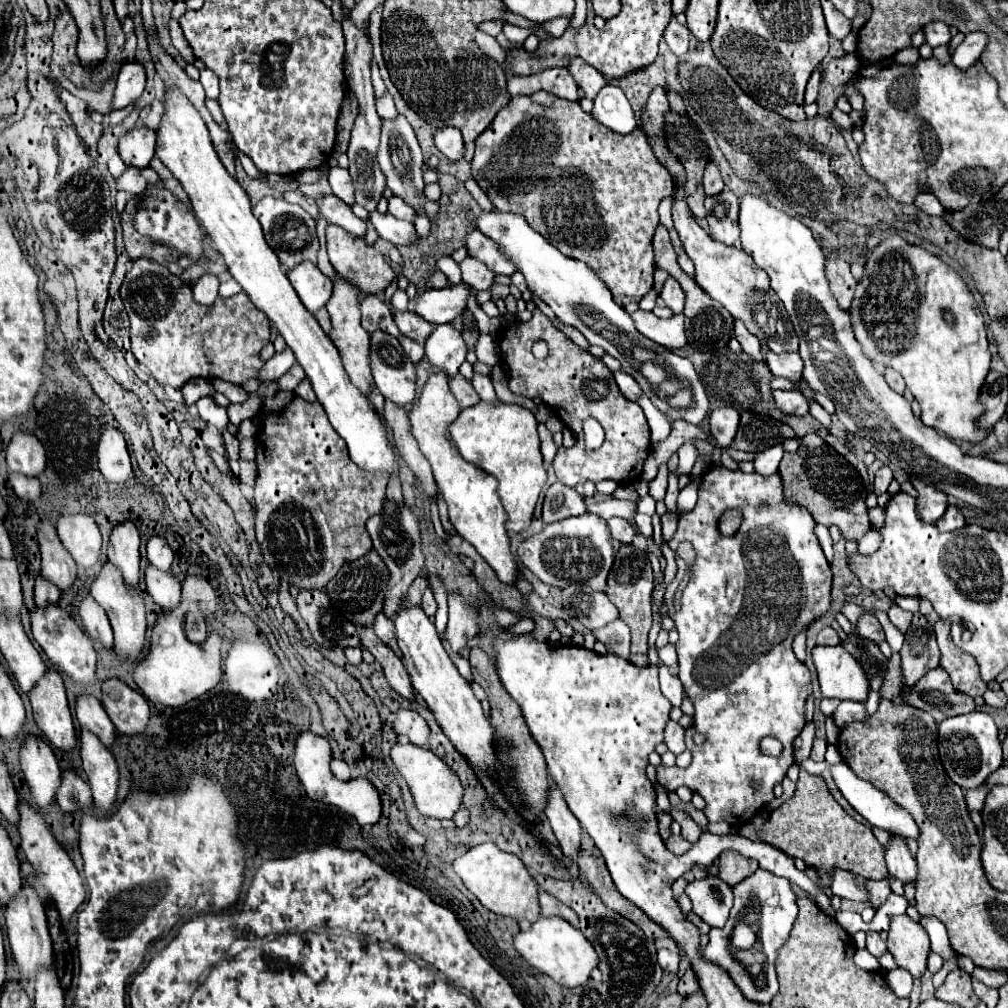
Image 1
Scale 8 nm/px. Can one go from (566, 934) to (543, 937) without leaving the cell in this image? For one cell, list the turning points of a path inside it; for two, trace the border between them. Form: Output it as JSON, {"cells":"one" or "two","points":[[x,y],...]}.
{"cells":"one","points":[[555,937]]}

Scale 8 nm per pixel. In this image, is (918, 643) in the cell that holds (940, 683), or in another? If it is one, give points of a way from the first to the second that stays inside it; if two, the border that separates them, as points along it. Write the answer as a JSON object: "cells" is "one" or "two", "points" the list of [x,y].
{"cells":"two","points":[[905,691],[911,690],[919,682],[919,679],[923,677],[923,675],[926,675],[930,670],[936,669],[940,666]]}

